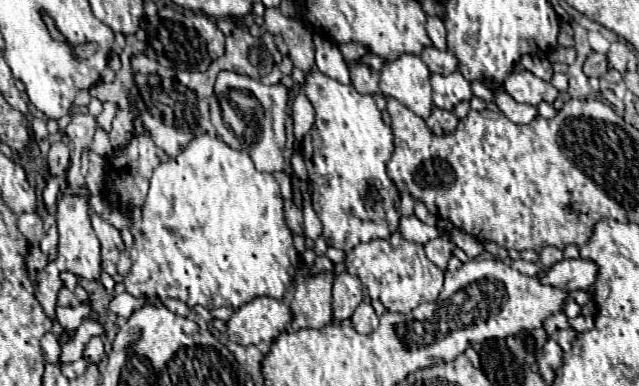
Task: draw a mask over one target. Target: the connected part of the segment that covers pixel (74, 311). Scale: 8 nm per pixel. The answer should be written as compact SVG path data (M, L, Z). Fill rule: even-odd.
M81 302L77 306L65 306L65 308L57 306L57 322L71 332L75 332L81 326L81 322L91 316L93 316L91 302Z

